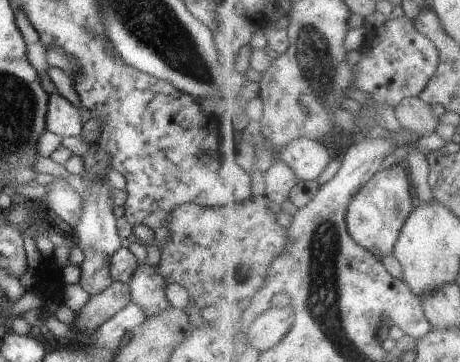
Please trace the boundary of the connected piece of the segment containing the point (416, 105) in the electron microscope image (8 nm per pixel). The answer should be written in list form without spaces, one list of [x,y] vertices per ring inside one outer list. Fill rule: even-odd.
[[[420,96],[405,99],[396,108],[397,116],[403,126],[423,136],[429,136],[439,128],[442,119],[433,112],[433,106]]]

